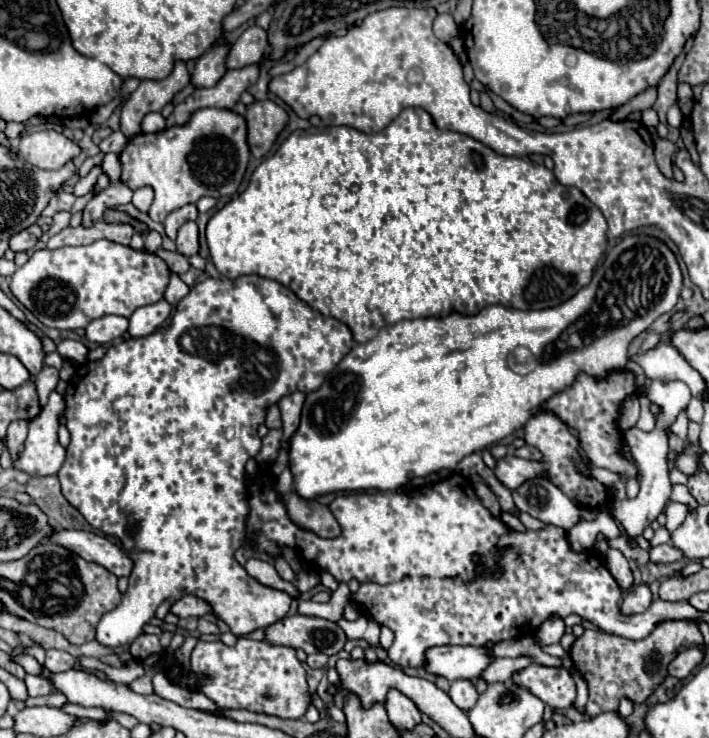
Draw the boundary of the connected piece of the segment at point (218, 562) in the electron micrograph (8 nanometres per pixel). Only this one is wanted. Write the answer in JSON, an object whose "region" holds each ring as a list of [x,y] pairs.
{"region":[[[252,274],[252,276],[234,278],[234,280],[208,278],[200,284],[196,284],[190,290],[190,294],[178,302],[168,328],[162,328],[146,338],[130,338],[130,340],[118,342],[108,348],[108,352],[102,360],[86,362],[76,368],[74,376],[68,382],[66,394],[64,394],[64,400],[66,400],[64,416],[66,416],[66,426],[70,430],[70,444],[66,446],[66,462],[58,470],[58,478],[60,478],[62,490],[64,490],[64,496],[68,498],[68,502],[72,502],[72,506],[76,506],[76,510],[80,510],[80,514],[84,514],[84,518],[94,528],[102,530],[104,534],[116,536],[122,542],[122,546],[132,554],[132,558],[136,558],[136,566],[130,574],[128,590],[122,594],[120,604],[114,610],[110,610],[108,614],[104,614],[96,626],[96,640],[102,646],[118,648],[118,646],[132,644],[142,634],[142,628],[150,622],[150,618],[154,618],[156,608],[164,600],[172,600],[172,602],[180,600],[184,592],[196,594],[198,598],[208,598],[208,602],[212,602],[212,608],[216,610],[216,616],[222,618],[230,626],[230,630],[236,638],[246,636],[258,628],[268,628],[270,624],[274,624],[286,616],[292,598],[286,592],[264,586],[258,580],[254,580],[252,576],[248,576],[246,570],[234,558],[234,552],[246,540],[248,498],[246,498],[246,486],[244,486],[244,466],[246,466],[248,458],[252,458],[254,454],[260,452],[260,436],[258,436],[256,428],[264,422],[268,406],[276,404],[282,396],[288,396],[296,390],[306,392],[306,394],[316,390],[322,384],[324,376],[340,364],[340,360],[352,350],[352,346],[354,346],[352,332],[346,324],[338,322],[336,318],[322,316],[318,310],[310,308],[296,294],[292,294],[292,290],[288,290],[286,286]]]}

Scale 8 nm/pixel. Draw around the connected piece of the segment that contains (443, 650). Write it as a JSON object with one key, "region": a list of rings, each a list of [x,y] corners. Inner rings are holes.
{"region":[[[438,646],[428,650],[428,672],[448,678],[478,678],[494,656],[486,646]]]}

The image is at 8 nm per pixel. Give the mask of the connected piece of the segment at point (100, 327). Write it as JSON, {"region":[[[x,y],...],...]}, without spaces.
{"region":[[[102,316],[86,326],[86,338],[94,344],[110,344],[128,330],[128,318],[124,316]]]}

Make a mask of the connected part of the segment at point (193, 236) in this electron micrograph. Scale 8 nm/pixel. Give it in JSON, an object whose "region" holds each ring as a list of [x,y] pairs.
{"region":[[[186,222],[186,224],[178,230],[176,248],[178,248],[178,252],[184,254],[184,256],[198,254],[198,226],[196,226],[196,222]]]}

